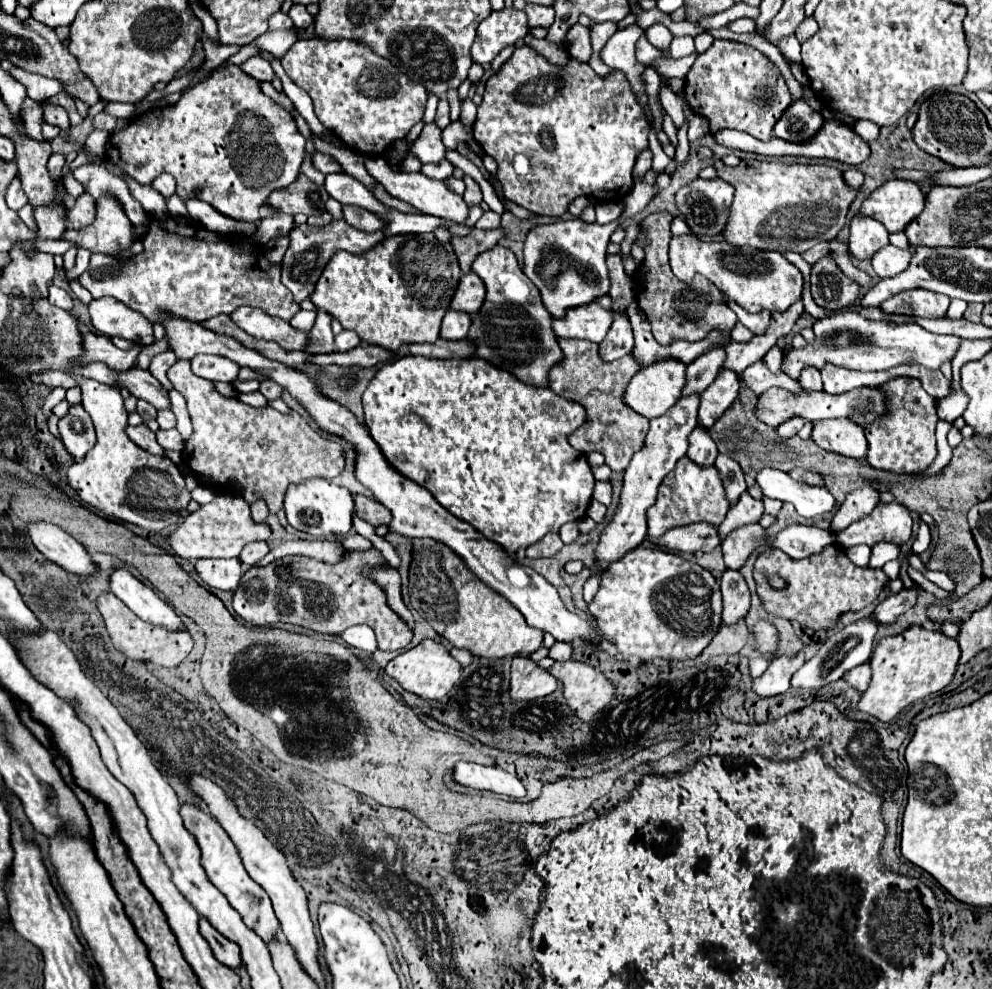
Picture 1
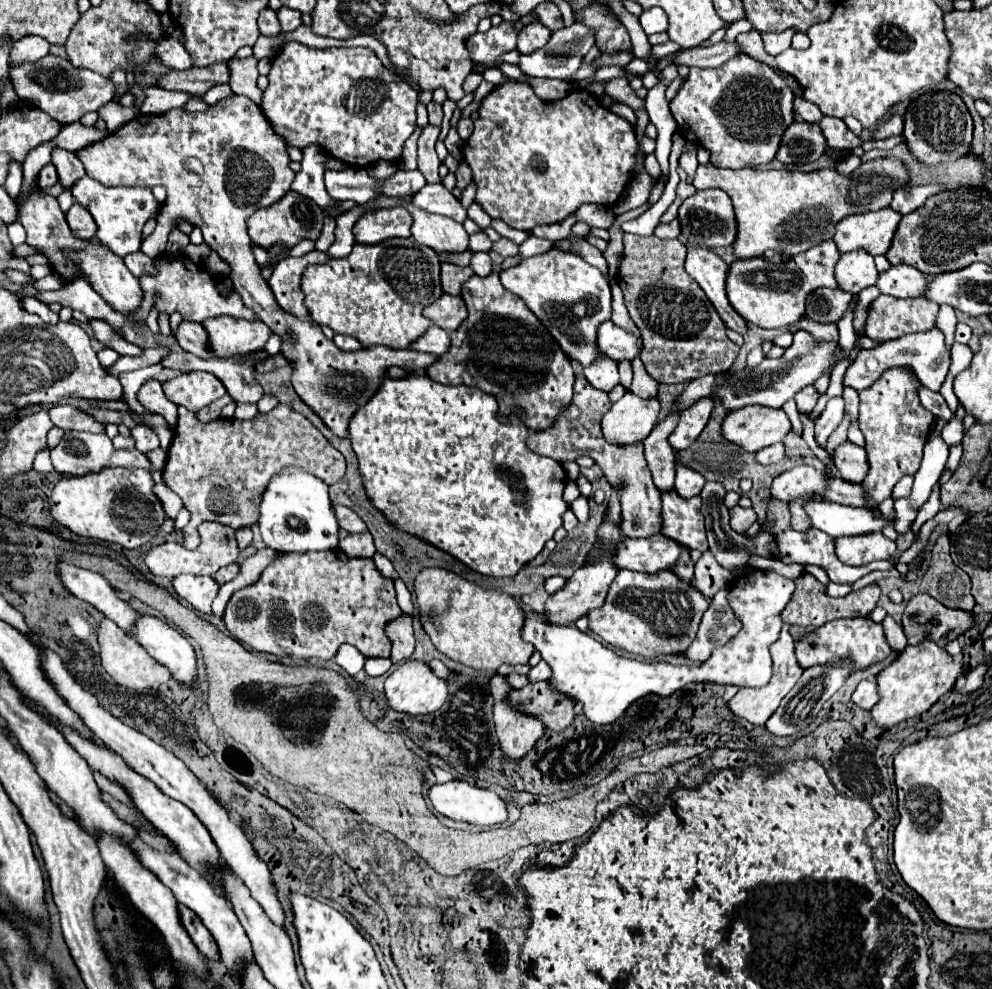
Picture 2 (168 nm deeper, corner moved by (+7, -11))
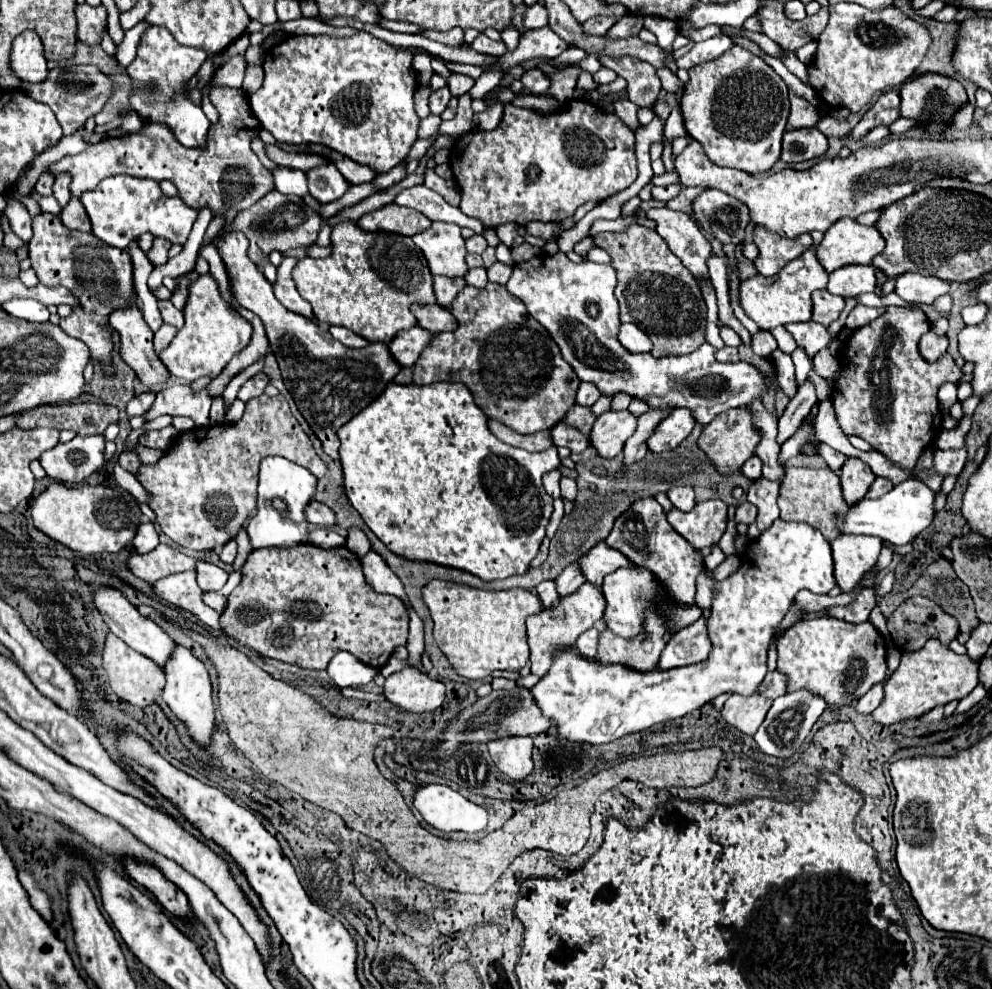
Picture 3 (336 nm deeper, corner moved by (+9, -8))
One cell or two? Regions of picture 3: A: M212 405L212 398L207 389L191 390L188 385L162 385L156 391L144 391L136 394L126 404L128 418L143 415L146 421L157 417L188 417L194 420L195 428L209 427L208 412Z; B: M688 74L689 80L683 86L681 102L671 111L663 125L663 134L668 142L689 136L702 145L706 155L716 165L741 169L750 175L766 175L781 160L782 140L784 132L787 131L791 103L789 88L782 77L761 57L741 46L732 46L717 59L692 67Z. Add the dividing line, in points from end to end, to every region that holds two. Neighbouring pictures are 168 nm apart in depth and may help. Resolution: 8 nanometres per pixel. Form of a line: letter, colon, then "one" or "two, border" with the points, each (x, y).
A: two, border (155, 391), (154, 400), (143, 413), (143, 416)
B: two, border (679, 105), (683, 120), (687, 135)

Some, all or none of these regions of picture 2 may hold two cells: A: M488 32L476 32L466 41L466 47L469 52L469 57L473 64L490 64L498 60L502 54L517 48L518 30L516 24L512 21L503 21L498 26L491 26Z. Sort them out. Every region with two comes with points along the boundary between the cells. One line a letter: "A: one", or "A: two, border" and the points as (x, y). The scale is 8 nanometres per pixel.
A: one

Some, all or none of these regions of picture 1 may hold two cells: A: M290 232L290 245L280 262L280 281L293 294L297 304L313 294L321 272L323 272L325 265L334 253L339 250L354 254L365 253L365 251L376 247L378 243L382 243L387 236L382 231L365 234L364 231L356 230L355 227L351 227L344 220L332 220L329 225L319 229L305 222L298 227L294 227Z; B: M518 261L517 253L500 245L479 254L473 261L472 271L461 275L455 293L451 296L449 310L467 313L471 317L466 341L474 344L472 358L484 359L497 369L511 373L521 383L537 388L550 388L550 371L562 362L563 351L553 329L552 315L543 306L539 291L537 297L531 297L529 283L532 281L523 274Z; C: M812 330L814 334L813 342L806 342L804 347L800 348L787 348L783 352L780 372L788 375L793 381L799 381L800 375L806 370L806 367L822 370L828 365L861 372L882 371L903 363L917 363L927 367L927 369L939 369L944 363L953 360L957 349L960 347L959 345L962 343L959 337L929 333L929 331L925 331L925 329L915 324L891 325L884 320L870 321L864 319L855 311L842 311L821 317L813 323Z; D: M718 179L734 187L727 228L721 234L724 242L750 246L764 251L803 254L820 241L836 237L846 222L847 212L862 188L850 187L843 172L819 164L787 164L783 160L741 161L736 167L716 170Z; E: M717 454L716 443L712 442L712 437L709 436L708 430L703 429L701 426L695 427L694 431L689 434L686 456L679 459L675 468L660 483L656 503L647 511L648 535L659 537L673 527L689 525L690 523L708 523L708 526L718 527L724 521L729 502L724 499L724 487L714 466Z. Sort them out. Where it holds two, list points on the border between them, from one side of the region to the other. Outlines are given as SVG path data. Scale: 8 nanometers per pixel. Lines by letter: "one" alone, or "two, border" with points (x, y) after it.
A: one
B: two, border (472, 269), (483, 283), (485, 293), (478, 309), (470, 315)
C: one
D: one
E: two, border (685, 456), (700, 466), (713, 466)

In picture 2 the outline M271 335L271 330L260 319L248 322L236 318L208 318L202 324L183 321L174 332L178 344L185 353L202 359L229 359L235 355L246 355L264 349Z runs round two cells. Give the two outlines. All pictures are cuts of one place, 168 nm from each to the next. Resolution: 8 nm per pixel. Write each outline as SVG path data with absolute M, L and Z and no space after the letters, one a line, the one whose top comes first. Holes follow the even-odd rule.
M208 318L202 323L209 339L209 349L219 359L246 355L264 349L271 330L260 319L248 322L236 318Z
M183 321L174 332L178 344L185 353L202 359L217 359L209 349L209 339L206 329L199 322Z

